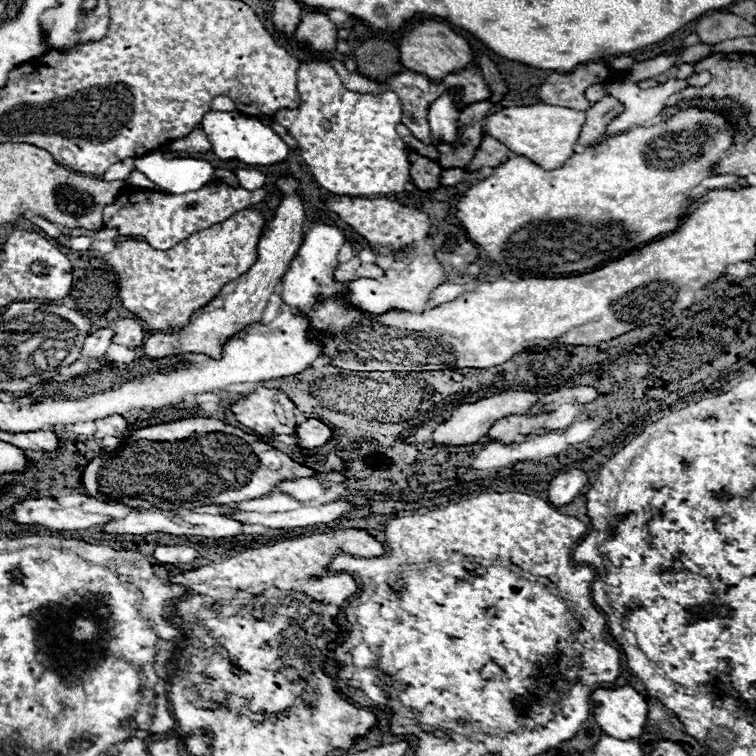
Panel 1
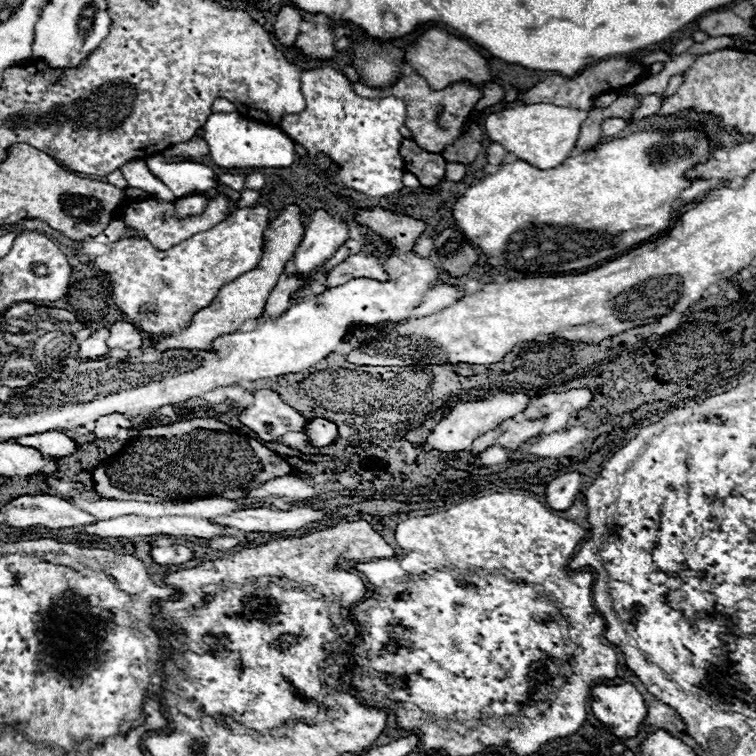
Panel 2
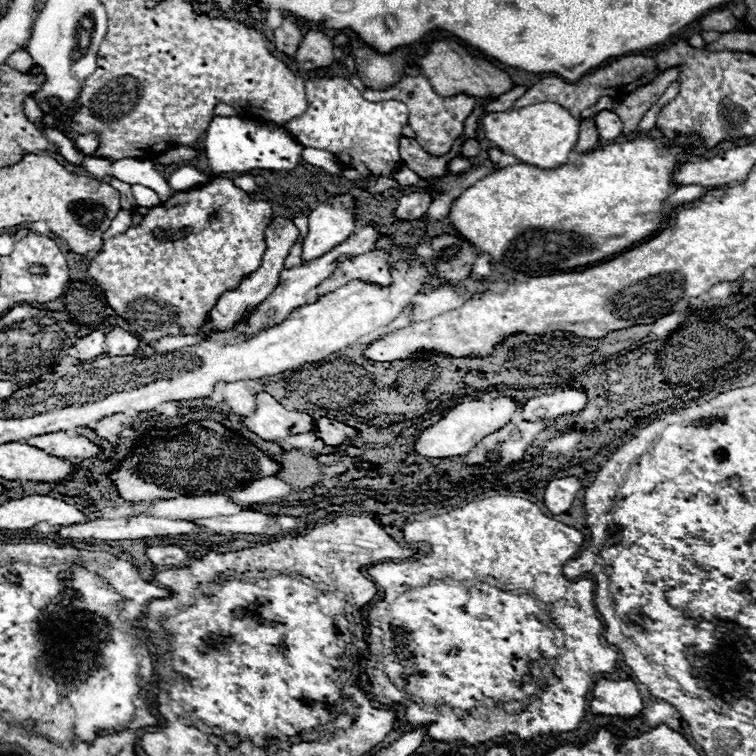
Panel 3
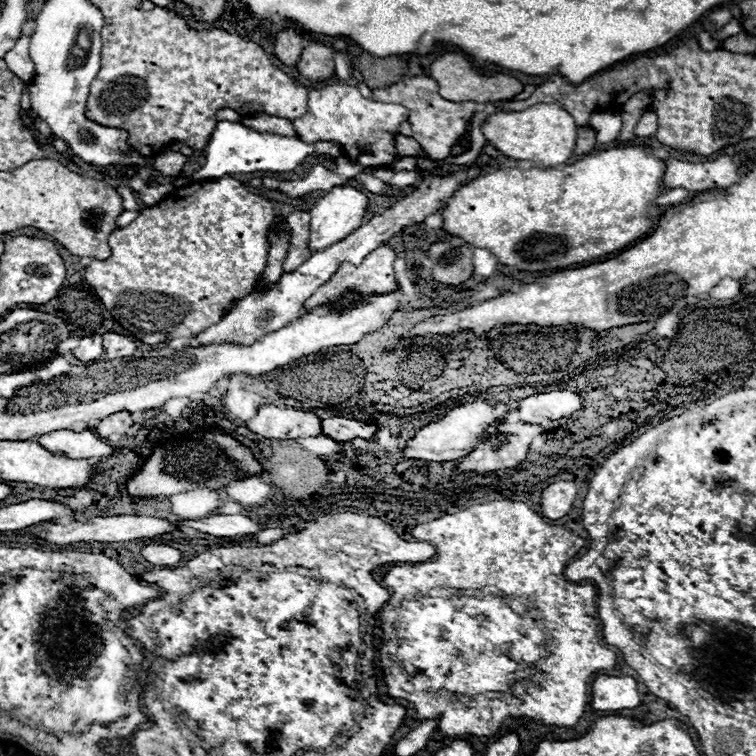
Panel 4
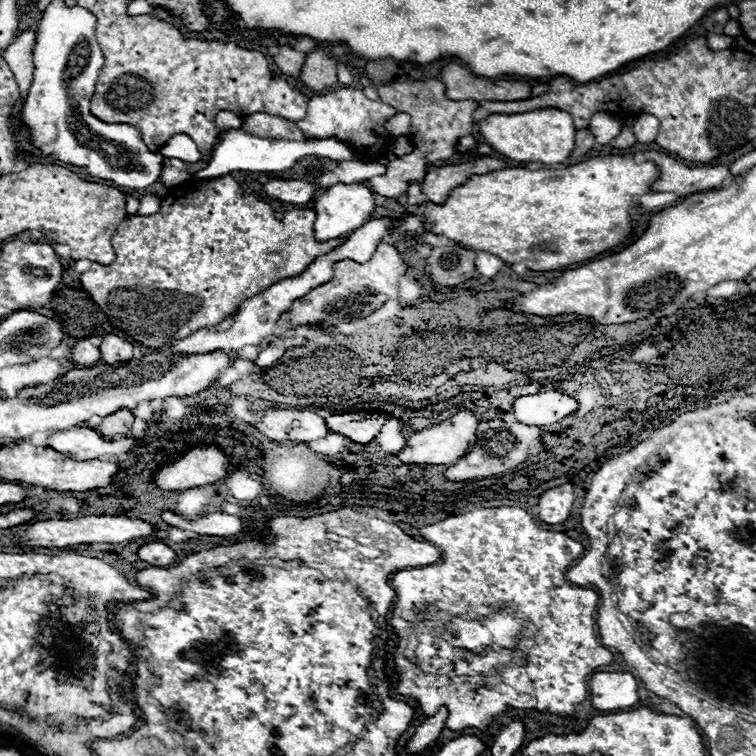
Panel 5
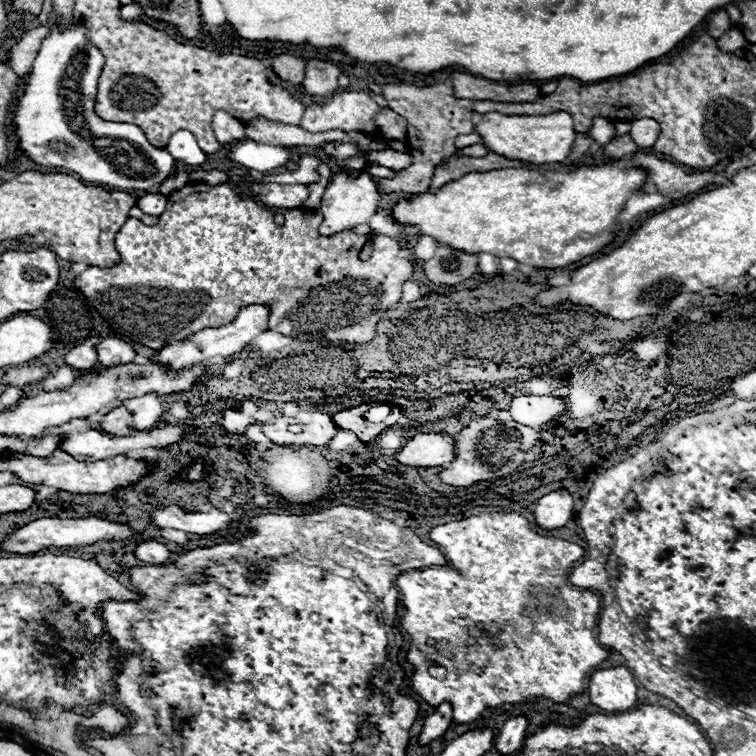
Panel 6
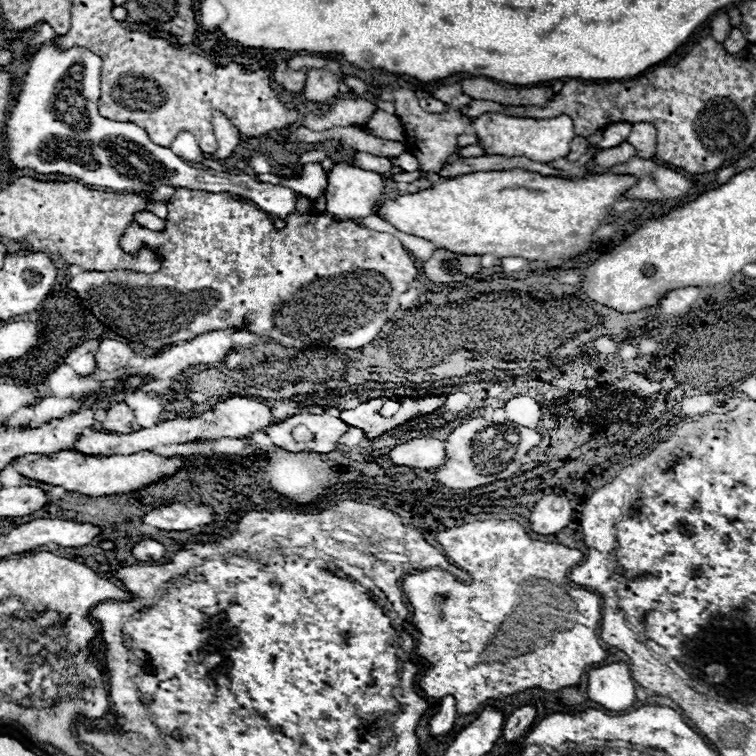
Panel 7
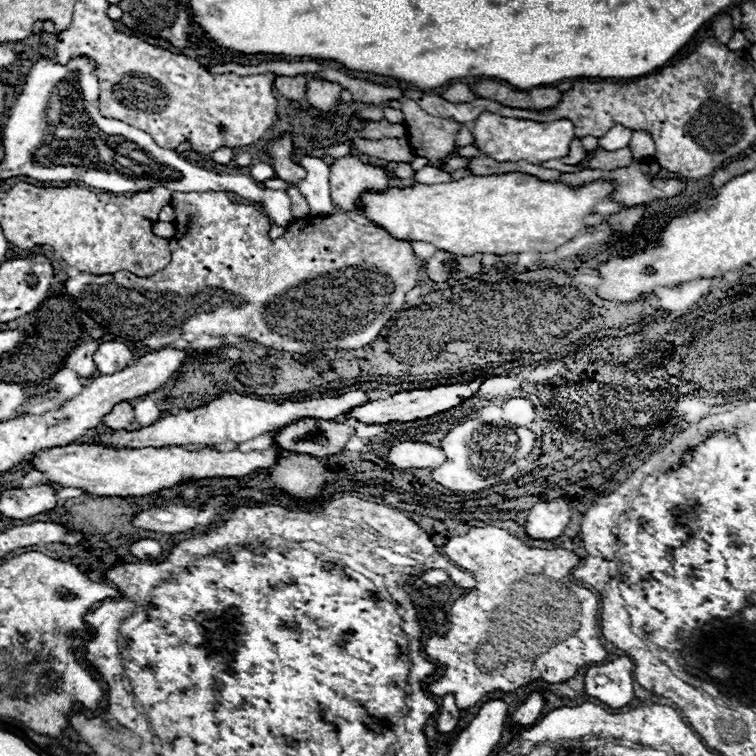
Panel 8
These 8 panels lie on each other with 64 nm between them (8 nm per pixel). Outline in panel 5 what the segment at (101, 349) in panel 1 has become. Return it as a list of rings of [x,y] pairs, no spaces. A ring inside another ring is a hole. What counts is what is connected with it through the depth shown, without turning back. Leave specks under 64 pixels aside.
[[[90,336],[90,338],[82,338],[76,342],[76,346],[72,348],[72,362],[76,366],[92,366],[100,360],[100,342],[102,336]]]

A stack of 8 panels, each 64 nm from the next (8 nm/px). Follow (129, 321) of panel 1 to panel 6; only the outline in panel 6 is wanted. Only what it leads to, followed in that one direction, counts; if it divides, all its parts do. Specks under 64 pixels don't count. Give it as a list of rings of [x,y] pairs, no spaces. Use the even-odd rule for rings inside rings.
[[[112,336],[104,338],[96,350],[98,350],[98,362],[102,366],[116,366],[116,362],[132,362],[136,356],[130,344]]]

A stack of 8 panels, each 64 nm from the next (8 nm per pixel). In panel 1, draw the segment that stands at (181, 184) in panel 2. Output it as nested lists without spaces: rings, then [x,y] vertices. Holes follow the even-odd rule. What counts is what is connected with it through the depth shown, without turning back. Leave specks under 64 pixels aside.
[[[148,152],[134,160],[134,168],[140,170],[158,188],[170,194],[186,194],[204,186],[214,178],[214,168],[208,160],[200,158],[162,158],[160,152]]]

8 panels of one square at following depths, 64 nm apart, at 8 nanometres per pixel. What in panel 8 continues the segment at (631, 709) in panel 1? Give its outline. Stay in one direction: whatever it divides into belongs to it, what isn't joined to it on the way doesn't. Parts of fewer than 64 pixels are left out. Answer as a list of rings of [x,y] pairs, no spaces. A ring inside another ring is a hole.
[[[622,656],[604,666],[592,666],[584,676],[584,688],[588,696],[598,698],[610,708],[624,708],[634,698],[632,660]],[[596,676],[606,676],[606,684],[596,684]]]

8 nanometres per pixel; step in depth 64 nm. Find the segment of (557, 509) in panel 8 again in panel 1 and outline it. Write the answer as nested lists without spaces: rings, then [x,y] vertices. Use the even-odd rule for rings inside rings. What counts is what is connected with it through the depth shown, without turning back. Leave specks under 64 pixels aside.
[[[570,470],[558,474],[548,488],[548,500],[552,506],[562,506],[574,500],[574,496],[588,484],[588,476],[582,470]]]

